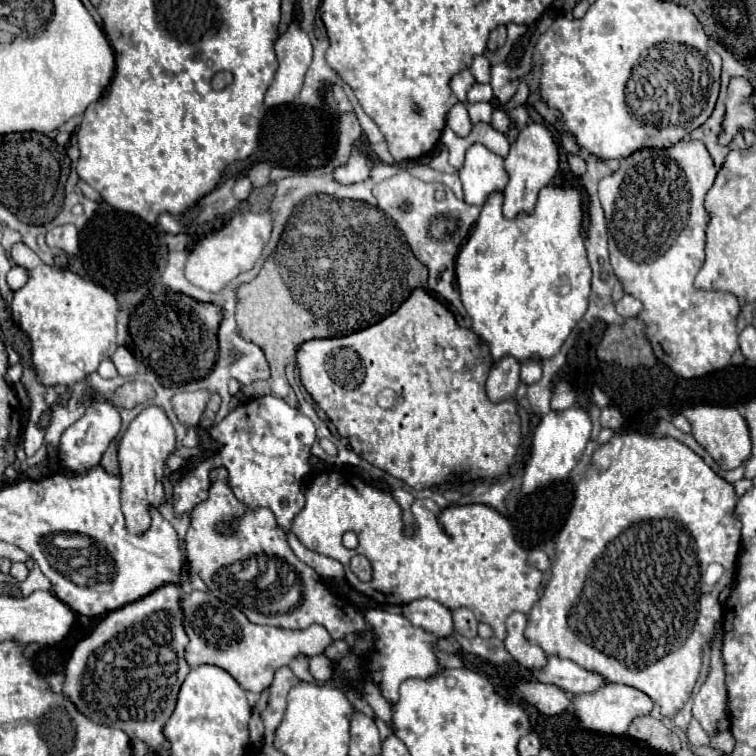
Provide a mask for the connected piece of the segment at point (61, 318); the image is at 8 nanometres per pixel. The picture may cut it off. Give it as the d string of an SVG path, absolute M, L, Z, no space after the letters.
M17 243L11 249L11 259L27 269L27 283L15 291L11 313L13 321L31 339L31 361L39 381L47 387L71 385L93 371L103 359L109 359L117 349L117 317L121 303L107 289L79 277L61 267L45 265L27 245Z

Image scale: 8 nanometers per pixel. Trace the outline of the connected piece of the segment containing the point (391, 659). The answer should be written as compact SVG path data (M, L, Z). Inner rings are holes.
M369 609L365 613L365 619L373 625L375 631L375 653L365 665L365 679L371 679L375 685L379 685L389 703L397 701L397 689L405 679L427 679L441 671L433 653L437 641L435 635L413 627L403 615L393 615L383 609Z

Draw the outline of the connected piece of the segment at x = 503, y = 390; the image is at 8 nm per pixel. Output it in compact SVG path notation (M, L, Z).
M509 355L495 361L487 379L487 395L491 401L497 403L515 395L515 389L519 385L519 367L519 359Z

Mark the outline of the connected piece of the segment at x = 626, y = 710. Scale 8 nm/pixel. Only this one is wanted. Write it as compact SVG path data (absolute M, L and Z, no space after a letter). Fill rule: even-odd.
M609 683L607 687L601 687L599 691L591 695L575 695L573 705L583 727L601 731L601 733L611 733L611 735L623 735L635 717L647 715L655 707L653 699L647 693L629 685L619 685L619 683Z

